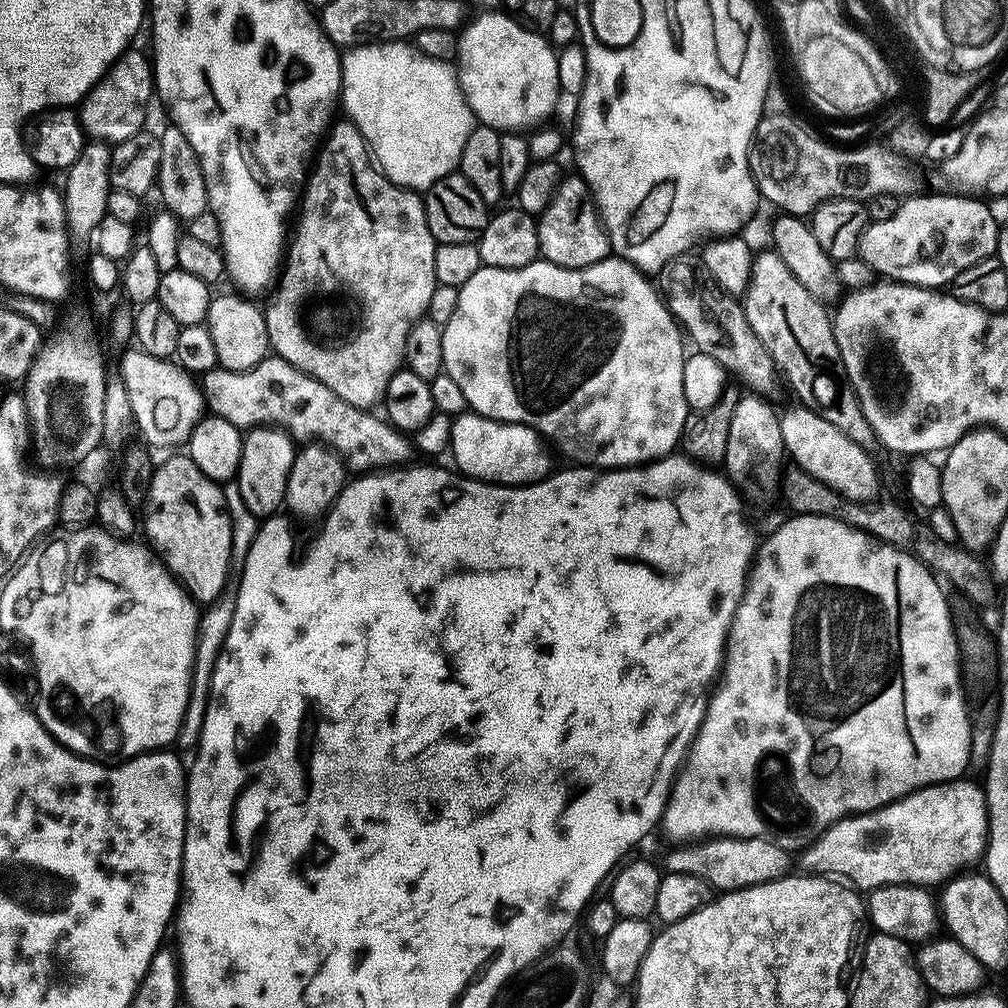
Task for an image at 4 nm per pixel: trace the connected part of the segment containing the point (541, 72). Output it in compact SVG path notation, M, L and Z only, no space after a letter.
M480 12L459 29L454 67L462 94L479 123L497 130L528 130L547 121L544 119L555 110L556 99L561 99L556 61L558 52L547 35L521 24L519 19L505 12Z

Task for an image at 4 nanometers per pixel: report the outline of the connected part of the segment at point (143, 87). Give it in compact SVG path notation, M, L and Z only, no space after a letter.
M135 50L123 52L79 105L80 125L91 139L103 140L115 146L145 131L144 119L148 116L148 103L151 100L154 100L153 61Z

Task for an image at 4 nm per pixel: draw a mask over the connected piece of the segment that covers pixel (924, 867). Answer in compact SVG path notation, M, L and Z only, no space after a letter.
M968 779L931 784L874 812L849 814L838 823L828 825L826 831L803 849L798 864L804 867L801 869L805 873L831 874L860 890L881 888L883 884L941 885L959 870L975 865L972 863L985 855L988 846L988 800L983 787Z

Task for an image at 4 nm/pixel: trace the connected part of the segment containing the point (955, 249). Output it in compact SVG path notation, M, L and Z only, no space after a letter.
M912 194L901 203L894 218L873 220L860 236L859 259L869 264L873 273L882 275L892 282L916 284L919 288L943 289L951 285L952 279L962 270L978 262L995 257L996 239L1000 233L996 216L984 205L985 201L968 194L932 194L936 196L916 196Z

